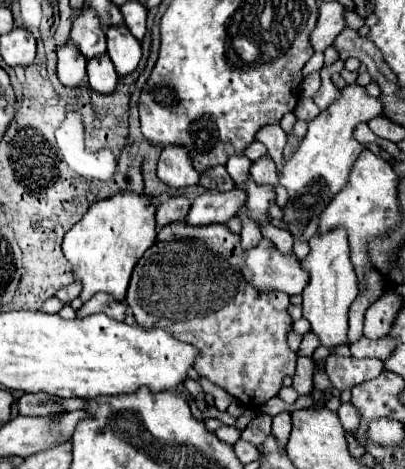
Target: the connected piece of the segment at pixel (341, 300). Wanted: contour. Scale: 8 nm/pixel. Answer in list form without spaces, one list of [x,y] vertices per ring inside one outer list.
[[[329,231],[327,235],[315,235],[309,239],[309,247],[311,247],[309,255],[301,261],[301,267],[309,273],[309,283],[303,289],[303,317],[311,323],[311,333],[317,335],[319,343],[333,351],[335,347],[347,343],[347,311],[357,297],[357,279],[355,271],[351,271],[347,235],[343,235],[343,231]]]

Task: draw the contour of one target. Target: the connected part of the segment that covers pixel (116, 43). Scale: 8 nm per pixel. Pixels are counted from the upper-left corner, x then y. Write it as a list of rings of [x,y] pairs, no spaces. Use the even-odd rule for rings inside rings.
[[[127,27],[107,29],[107,55],[111,57],[119,77],[131,75],[141,61],[141,45]]]

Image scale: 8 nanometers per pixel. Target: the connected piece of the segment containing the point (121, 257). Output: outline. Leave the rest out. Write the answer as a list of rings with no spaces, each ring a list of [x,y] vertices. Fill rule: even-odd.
[[[117,193],[93,203],[63,239],[63,255],[71,263],[75,279],[83,285],[81,301],[89,301],[95,293],[109,293],[117,301],[123,301],[131,271],[141,255],[153,245],[155,235],[155,207],[145,195]]]

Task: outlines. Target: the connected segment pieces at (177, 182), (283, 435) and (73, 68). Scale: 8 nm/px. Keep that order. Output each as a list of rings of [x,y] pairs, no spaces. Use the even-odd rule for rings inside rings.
[[[163,147],[157,177],[173,189],[197,185],[199,181],[199,173],[191,167],[191,159],[187,159],[187,151],[183,151],[183,147]]]
[[[287,411],[275,415],[275,417],[273,417],[271,435],[277,439],[281,451],[285,451],[285,445],[287,445],[287,439],[289,439],[289,431],[291,431],[291,415],[289,415]]]
[[[67,43],[67,47],[61,47],[57,51],[59,61],[57,61],[57,77],[65,87],[79,87],[87,79],[85,65],[87,61],[83,55],[79,55],[79,49]]]

